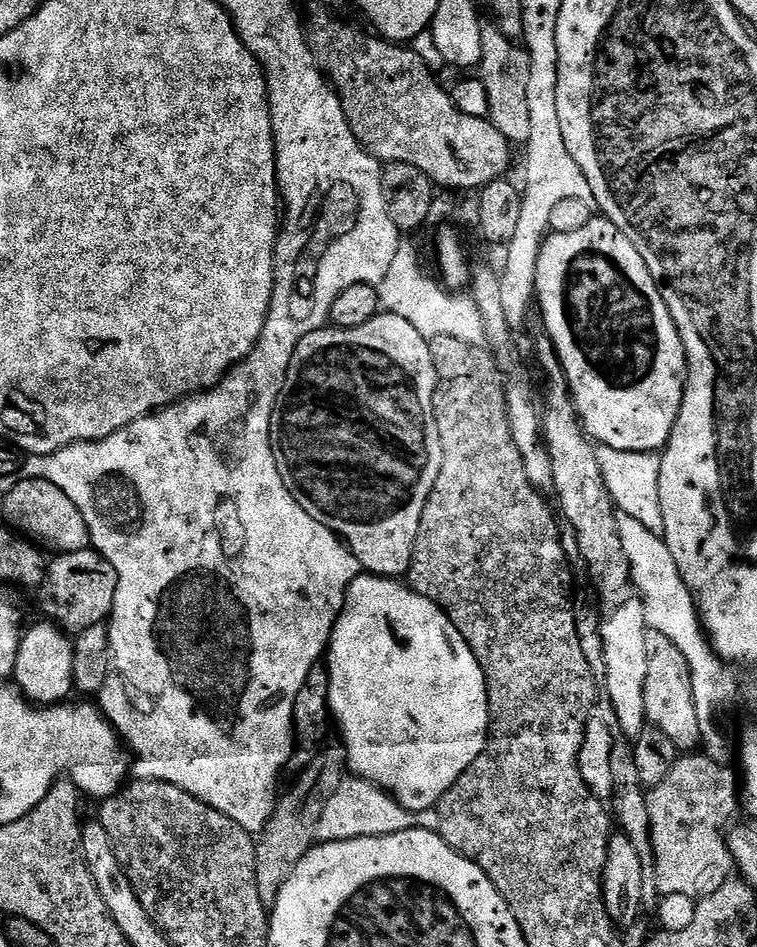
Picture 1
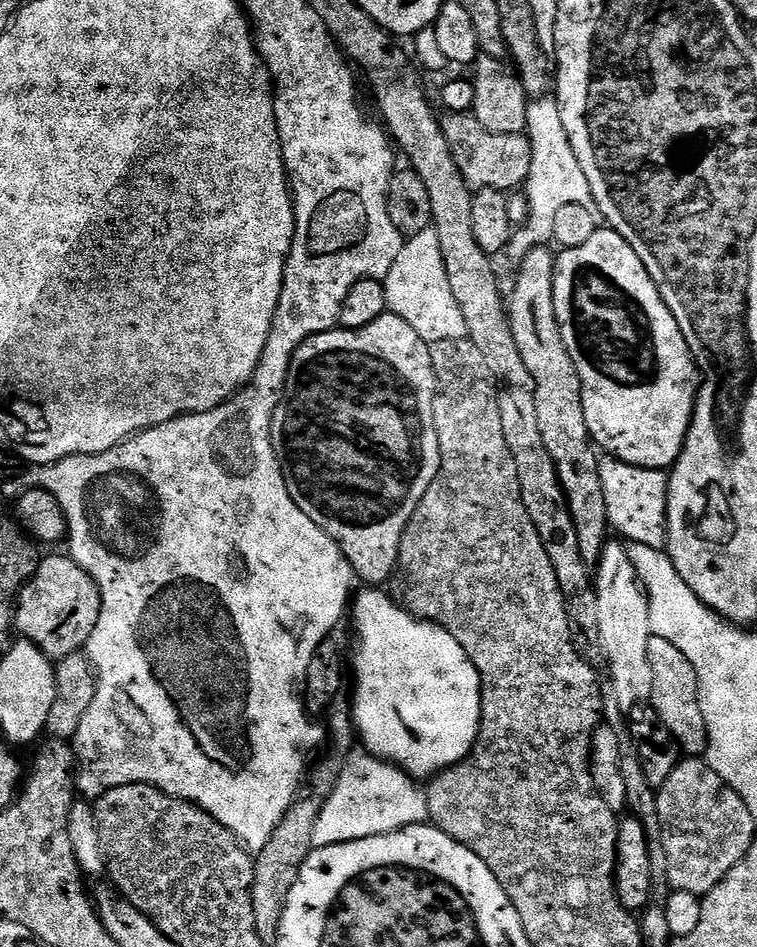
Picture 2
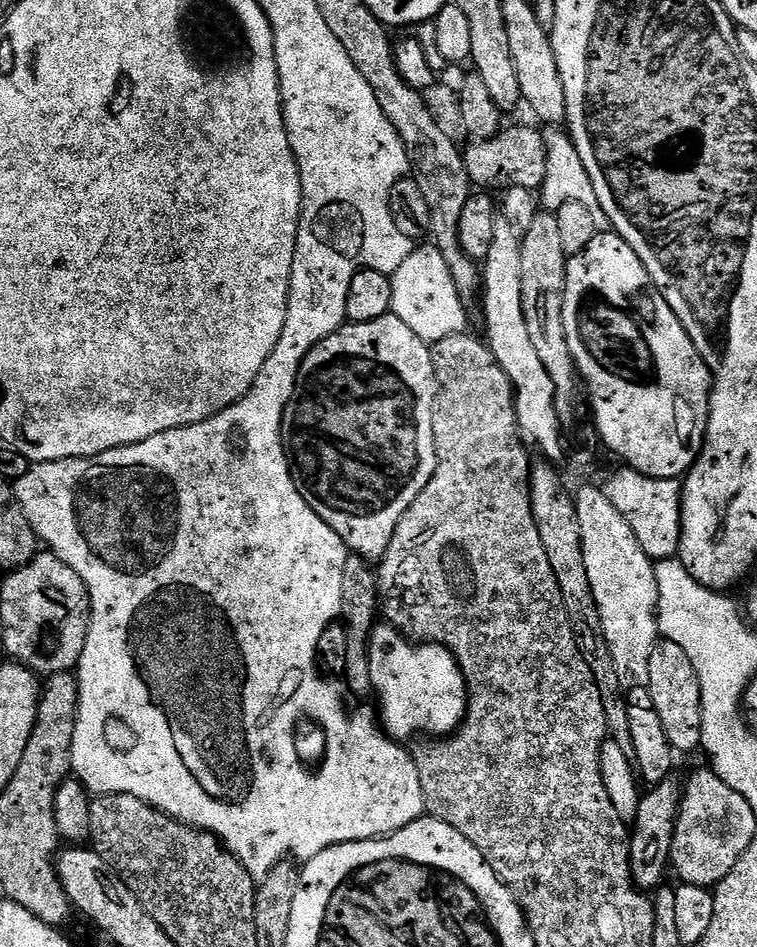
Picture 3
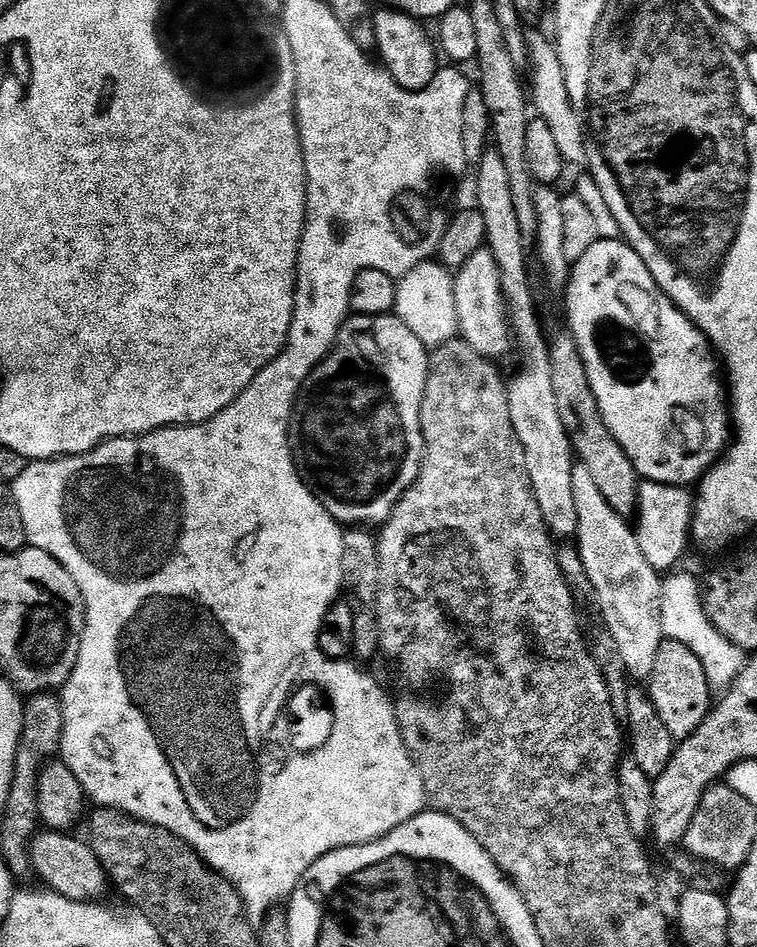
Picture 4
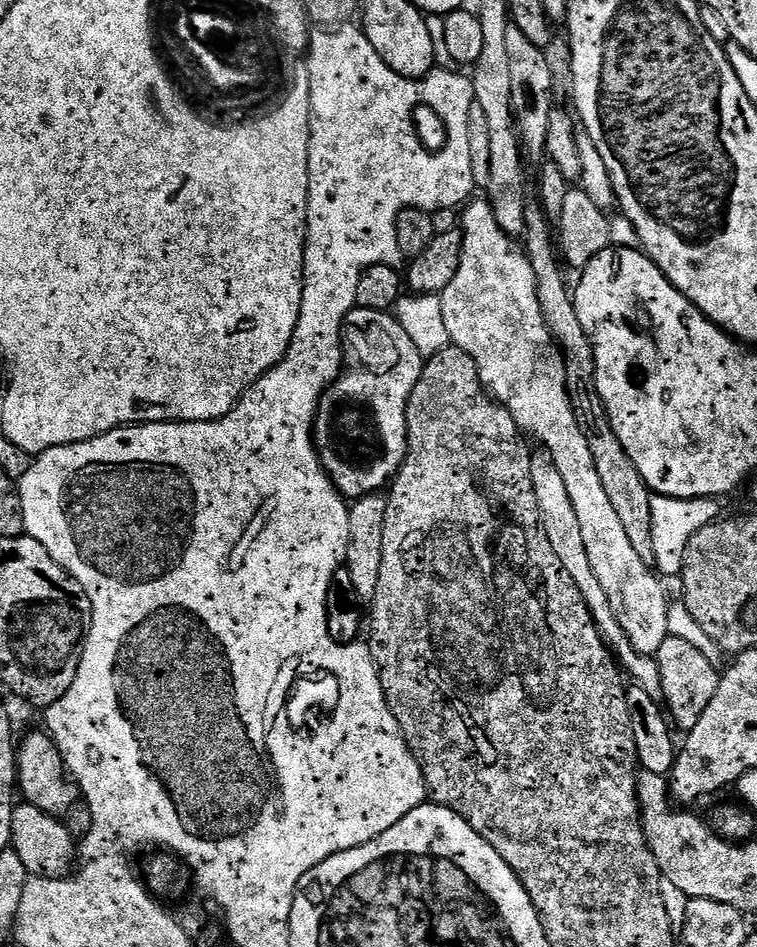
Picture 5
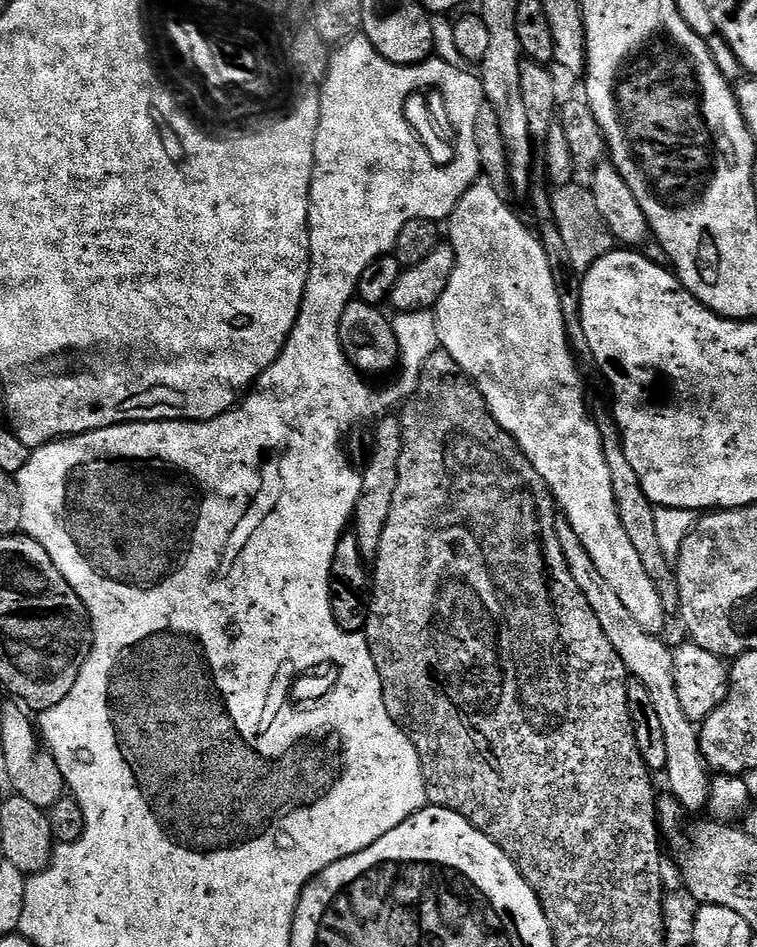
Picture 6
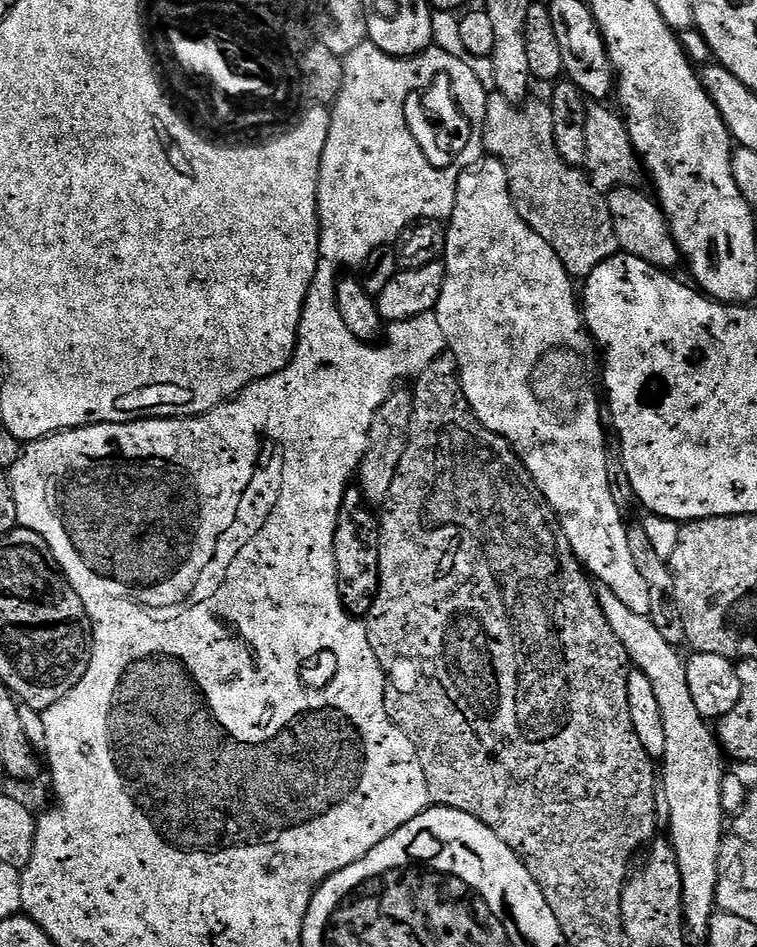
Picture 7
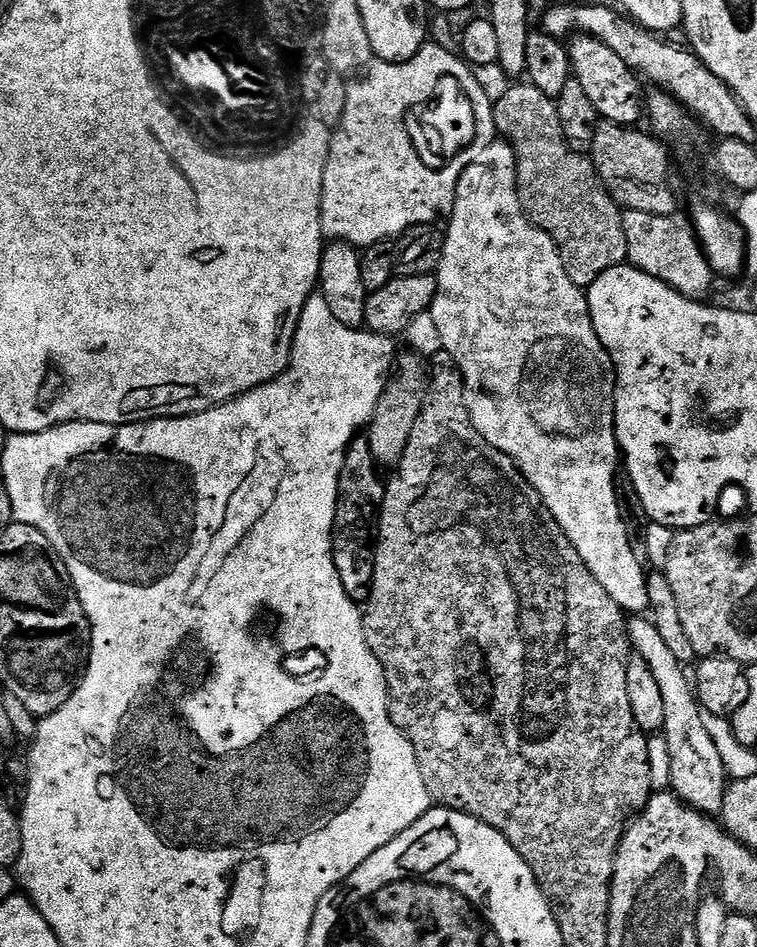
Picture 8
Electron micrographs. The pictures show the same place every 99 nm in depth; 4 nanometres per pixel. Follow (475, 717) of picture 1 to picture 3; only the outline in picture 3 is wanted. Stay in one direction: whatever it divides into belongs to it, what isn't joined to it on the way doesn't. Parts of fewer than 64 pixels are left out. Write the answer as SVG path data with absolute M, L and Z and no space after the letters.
M380 622L372 631L368 650L374 696L380 699L379 719L393 740L443 738L459 728L468 713L468 683L450 649L443 644L413 642L391 624Z

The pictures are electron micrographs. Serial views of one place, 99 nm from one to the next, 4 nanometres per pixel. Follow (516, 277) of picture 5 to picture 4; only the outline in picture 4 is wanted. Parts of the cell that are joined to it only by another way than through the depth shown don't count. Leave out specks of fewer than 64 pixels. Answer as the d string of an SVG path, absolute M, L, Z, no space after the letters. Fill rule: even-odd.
M488 247L478 250L466 266L462 266L454 276L454 300L457 302L457 322L459 335L478 354L487 356L489 360L499 361L499 356L507 354L514 348L514 333L510 319L508 301L504 299L504 291L500 285L500 271L494 262L494 254ZM582 466L574 467L574 503L578 505L578 530L575 539L578 541L582 566L586 566L586 574L590 574L590 582L594 582L594 594L598 594L604 625L608 627L610 634L614 634L614 643L622 653L622 662L626 662L629 677L636 682L646 682L654 670L658 646L666 639L660 617L661 573L646 562L646 554L642 554L638 546L633 525L631 528L628 525L631 523L625 517L614 514L614 510L610 510L590 470Z

